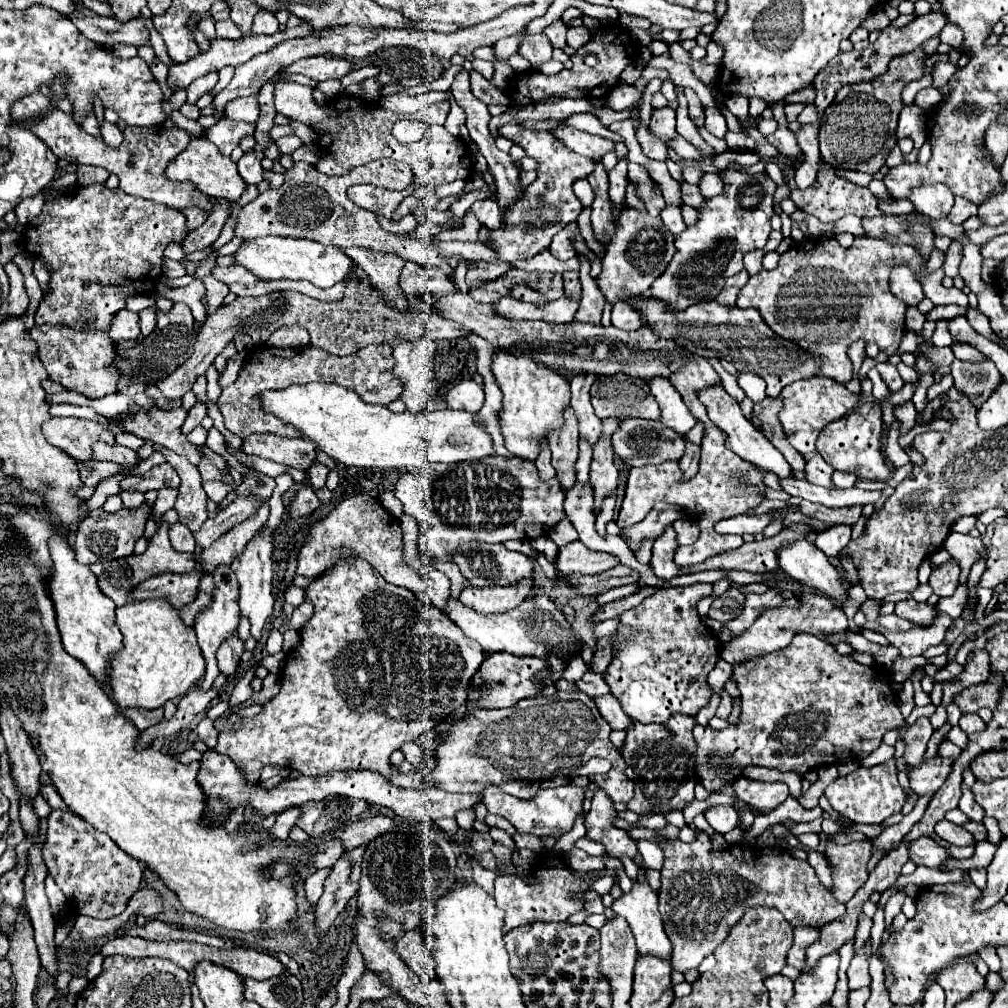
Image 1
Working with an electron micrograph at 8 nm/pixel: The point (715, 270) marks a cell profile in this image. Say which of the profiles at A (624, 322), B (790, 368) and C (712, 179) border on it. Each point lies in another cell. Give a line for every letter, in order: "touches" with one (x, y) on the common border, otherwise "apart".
A: apart
B: touches (680, 310)
C: touches (721, 191)

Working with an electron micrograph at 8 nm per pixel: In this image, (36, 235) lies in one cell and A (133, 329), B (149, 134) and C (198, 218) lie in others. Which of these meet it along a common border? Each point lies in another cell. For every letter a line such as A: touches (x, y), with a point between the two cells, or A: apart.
A: touches (112, 316)
B: touches (150, 200)
C: touches (185, 220)

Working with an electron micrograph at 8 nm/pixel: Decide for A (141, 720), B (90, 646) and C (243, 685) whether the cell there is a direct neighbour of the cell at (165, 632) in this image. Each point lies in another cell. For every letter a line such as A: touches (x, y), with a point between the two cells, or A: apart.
A: touches (142, 708)
B: touches (119, 651)
C: apart

